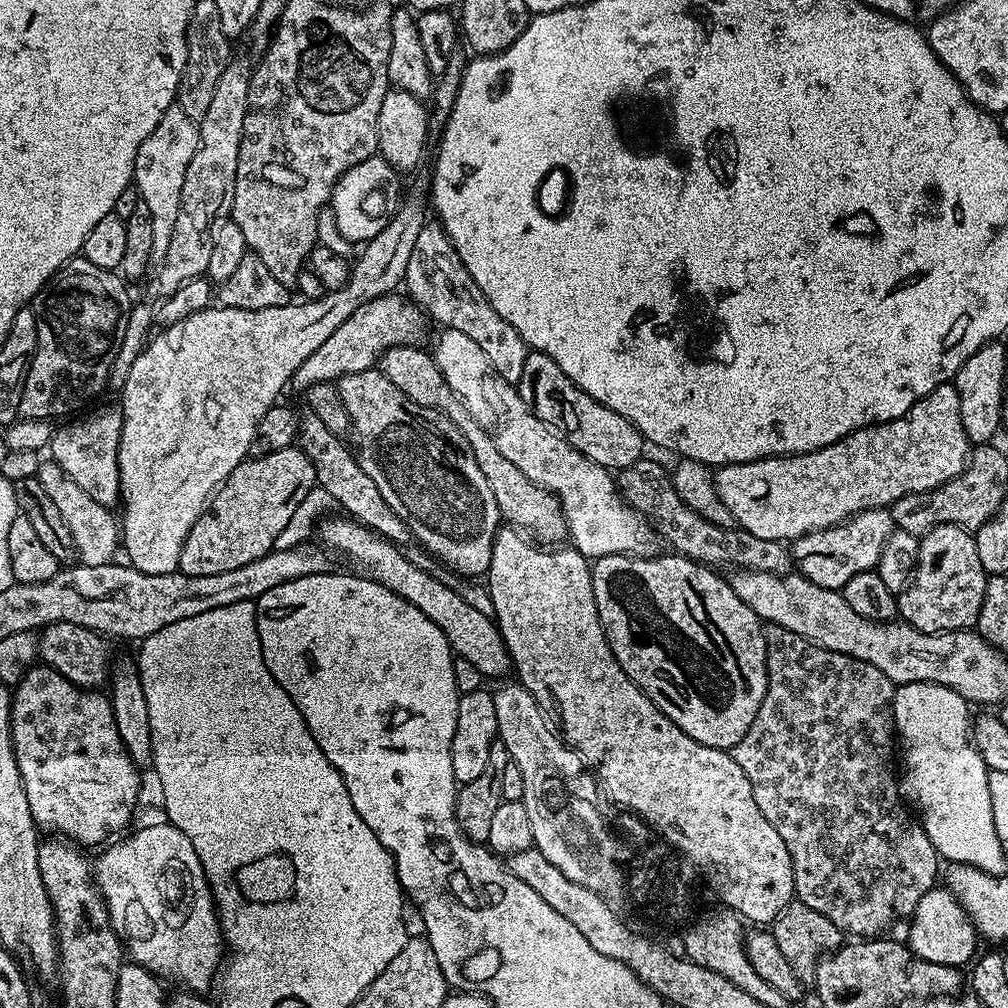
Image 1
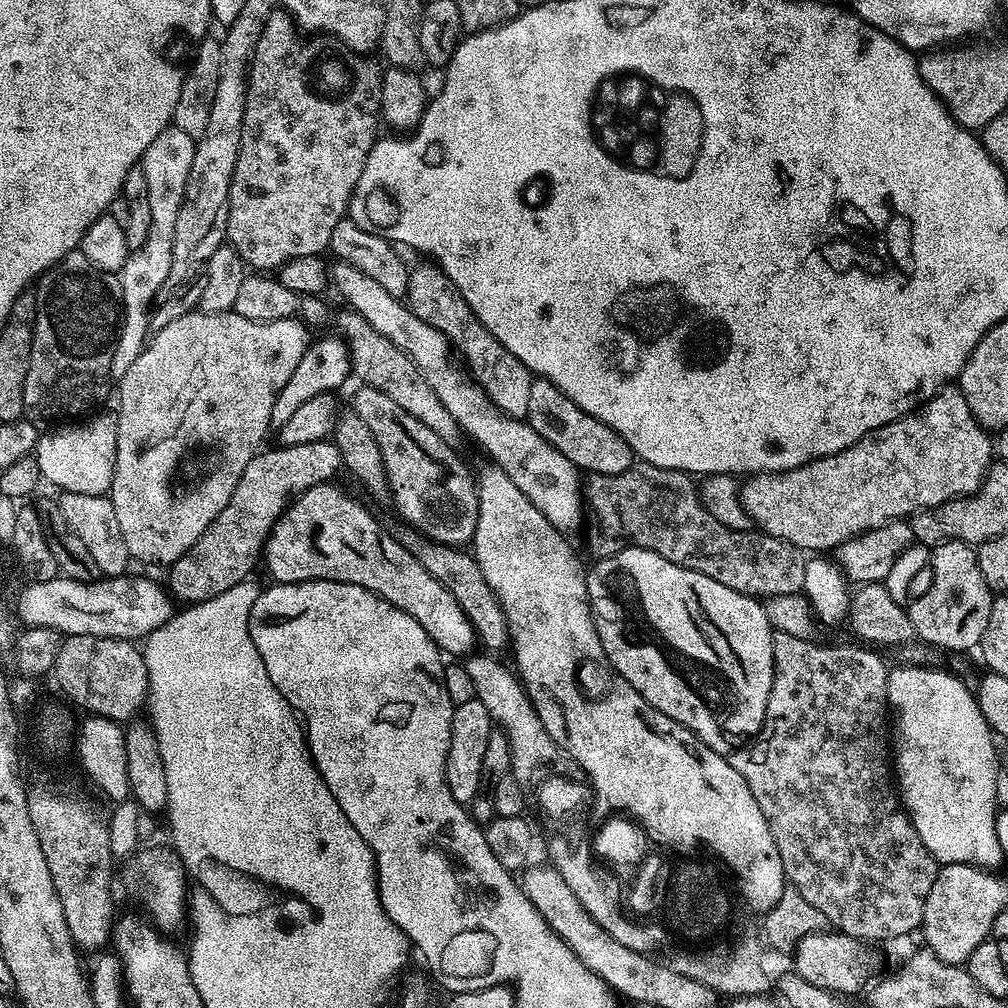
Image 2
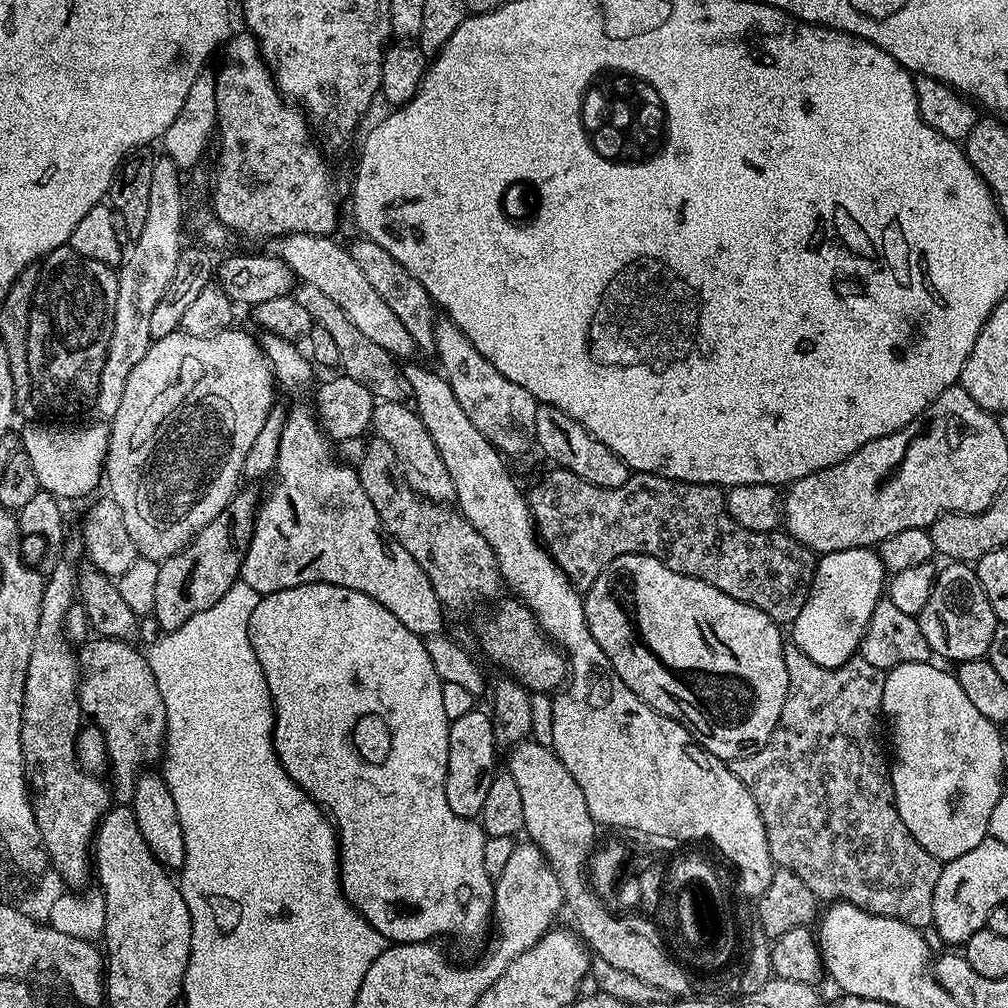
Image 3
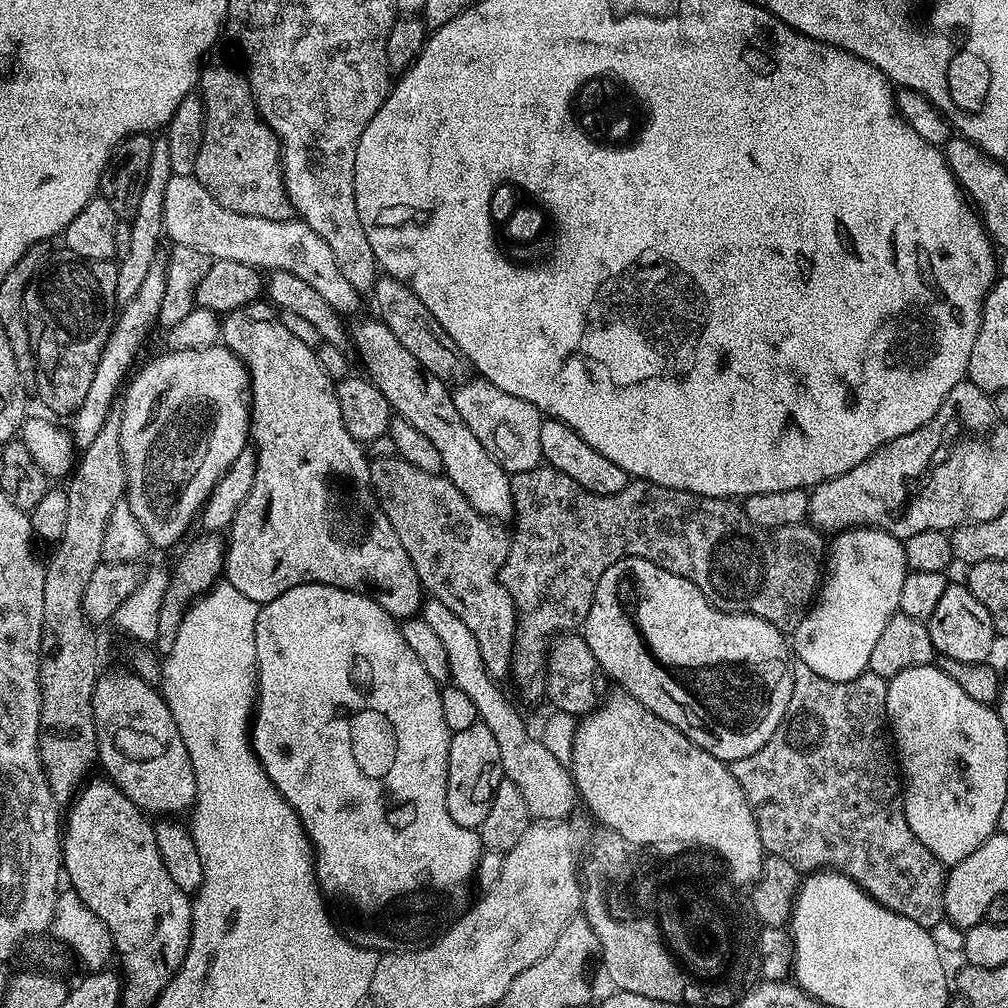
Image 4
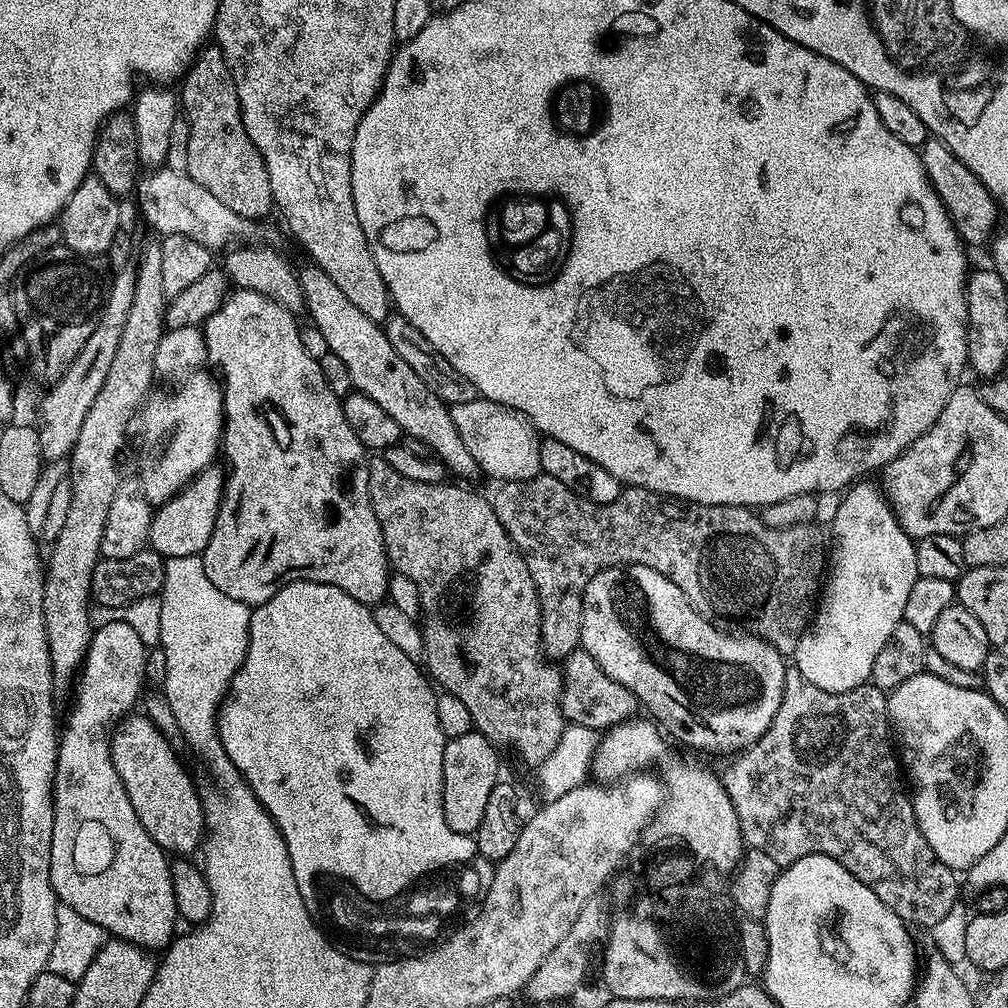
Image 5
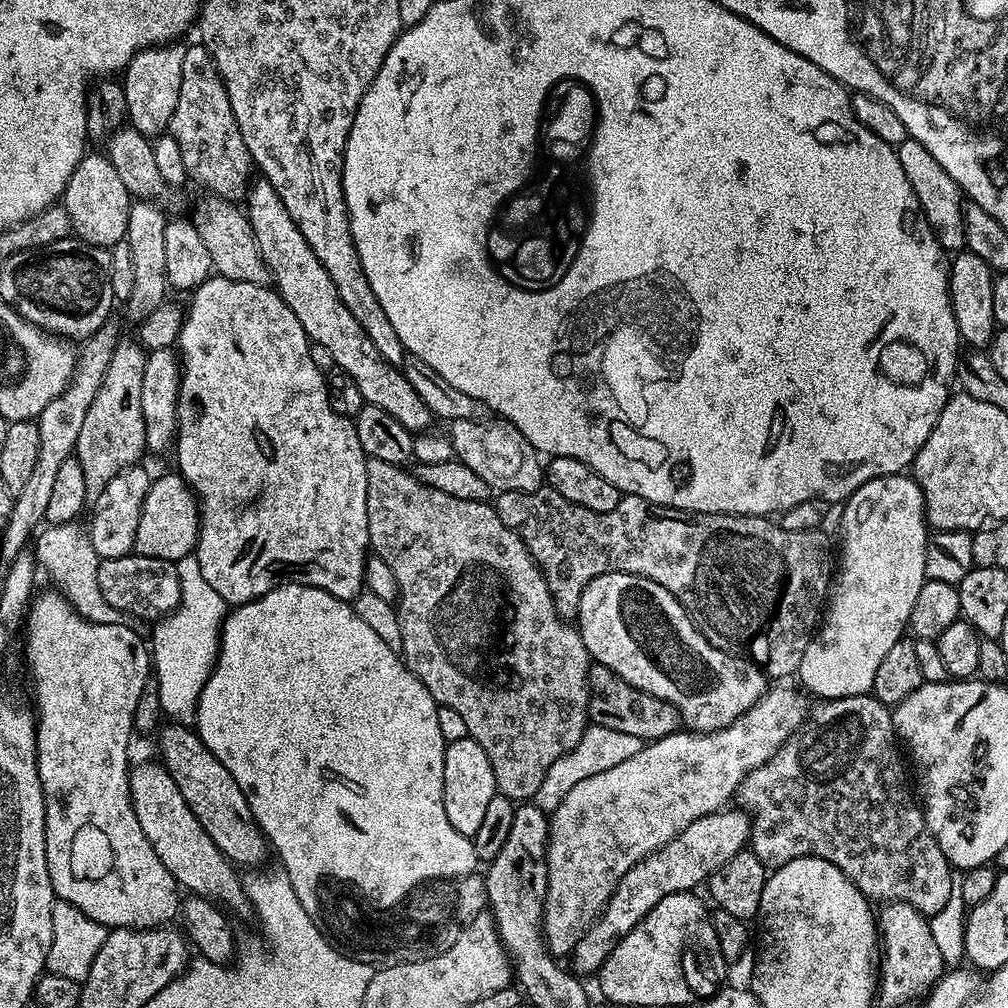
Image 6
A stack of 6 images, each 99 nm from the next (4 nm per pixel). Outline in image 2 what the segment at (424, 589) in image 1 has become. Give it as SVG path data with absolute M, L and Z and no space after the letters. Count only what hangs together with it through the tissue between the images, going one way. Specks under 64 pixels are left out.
M336 482L319 484L310 490L306 490L293 504L289 504L285 512L278 518L278 522L272 527L268 540L264 544L262 553L263 567L268 567L271 578L278 584L297 584L303 580L333 580L334 582L346 582L354 586L362 586L374 594L378 594L390 606L398 606L398 610L406 610L426 634L435 642L441 653L452 655L452 658L464 658L477 647L476 631L470 626L470 618L454 602L454 594L438 578L434 578L402 546L392 537L391 531L380 529L378 521L372 517L372 512L364 504L359 504L352 496L347 496Z

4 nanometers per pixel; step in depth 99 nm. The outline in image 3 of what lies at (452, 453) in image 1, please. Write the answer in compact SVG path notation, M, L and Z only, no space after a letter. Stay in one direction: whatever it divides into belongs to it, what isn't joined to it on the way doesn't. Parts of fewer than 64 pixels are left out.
M380 400L374 406L372 428L375 435L390 442L390 450L398 458L403 469L404 480L420 496L437 502L452 502L456 498L456 487L450 470L446 470L446 462L442 462L442 454L434 444L434 438L426 430L422 418L411 407L408 408L400 400Z

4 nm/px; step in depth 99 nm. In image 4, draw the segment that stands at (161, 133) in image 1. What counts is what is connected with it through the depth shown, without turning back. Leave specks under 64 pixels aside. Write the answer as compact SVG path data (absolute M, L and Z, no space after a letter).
M155 259L134 298L124 302L119 309L118 317L112 327L112 333L108 336L108 341L105 342L102 354L96 363L94 378L90 382L90 391L86 393L86 398L82 398L82 406L78 406L78 410L71 413L70 416L70 421L72 420L70 435L73 445L77 449L83 450L86 446L90 446L90 442L94 442L98 430L102 430L106 418L113 415L112 403L115 400L117 403L118 397L133 371L132 363L136 360L136 354L144 342L146 332L151 324L154 324L160 317L162 298L166 291L164 265L165 261L163 259Z

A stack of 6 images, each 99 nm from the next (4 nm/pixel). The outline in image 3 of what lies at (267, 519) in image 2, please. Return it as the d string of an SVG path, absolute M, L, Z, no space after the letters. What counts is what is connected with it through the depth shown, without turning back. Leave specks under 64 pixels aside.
M237 491L214 522L207 524L181 552L160 564L151 615L156 616L161 633L178 630L178 626L182 626L182 622L190 622L194 614L210 610L210 606L214 606L214 602L218 602L218 598L222 598L222 594L240 580L240 567L250 546L257 511L258 496L256 500L252 492Z

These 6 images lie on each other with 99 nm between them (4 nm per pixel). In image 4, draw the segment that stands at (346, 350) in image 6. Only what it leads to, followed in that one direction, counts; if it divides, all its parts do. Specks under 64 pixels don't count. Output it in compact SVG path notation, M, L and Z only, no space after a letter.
M379 318L364 320L361 324L356 324L350 328L350 344L356 347L356 352L360 355L361 362L364 363L365 370L363 369L363 371L366 373L367 379L371 380L373 386L378 390L382 390L382 394L388 405L392 407L393 413L399 419L410 422L410 426L414 426L414 430L418 430L418 434L426 434L426 438L430 438L434 450L438 450L443 475L447 476L449 482L464 495L466 502L483 516L489 518L500 518L496 516L511 517L512 491L510 490L509 473L504 471L503 466L484 449L482 442L478 442L478 438L474 438L474 434L470 434L468 427L460 420L458 410L454 410L449 385L443 379L425 372L423 366L402 346L402 343L394 338L394 334L387 329Z

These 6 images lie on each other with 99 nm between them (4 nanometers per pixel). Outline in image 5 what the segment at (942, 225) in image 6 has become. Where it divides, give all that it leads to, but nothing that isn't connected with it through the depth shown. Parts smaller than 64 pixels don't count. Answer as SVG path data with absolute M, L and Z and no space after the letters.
M929 138L919 149L920 161L946 210L950 214L956 232L965 245L987 245L997 231L996 216L998 217L998 205L996 199L982 186L982 182L970 170L970 166L963 164L958 157L951 152L941 140Z

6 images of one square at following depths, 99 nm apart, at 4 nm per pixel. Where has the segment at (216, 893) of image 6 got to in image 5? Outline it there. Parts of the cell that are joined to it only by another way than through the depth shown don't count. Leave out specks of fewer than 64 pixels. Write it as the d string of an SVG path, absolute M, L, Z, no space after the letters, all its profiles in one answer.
M136 715L125 716L112 733L114 770L118 770L118 778L122 778L122 786L126 786L126 798L130 798L134 814L138 814L138 822L146 826L146 834L150 834L165 853L192 854L188 852L195 848L197 851L206 835L201 793L196 793L191 776L176 757L177 749L146 715Z

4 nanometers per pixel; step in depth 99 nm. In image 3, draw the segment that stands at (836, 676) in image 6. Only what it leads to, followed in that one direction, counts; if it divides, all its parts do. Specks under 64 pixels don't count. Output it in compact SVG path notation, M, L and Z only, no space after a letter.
M847 548L837 552L825 552L816 560L816 570L812 574L812 588L808 592L806 602L798 614L798 618L792 621L791 643L806 658L818 662L818 666L837 668L857 655L860 643L864 640L864 631L867 630L872 620L874 610L878 602L886 592L886 569L879 551L872 548Z

